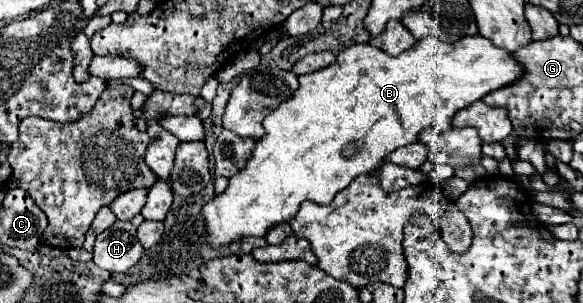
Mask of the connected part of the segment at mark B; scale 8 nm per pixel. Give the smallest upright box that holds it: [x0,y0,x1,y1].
[201,35,521,249]

